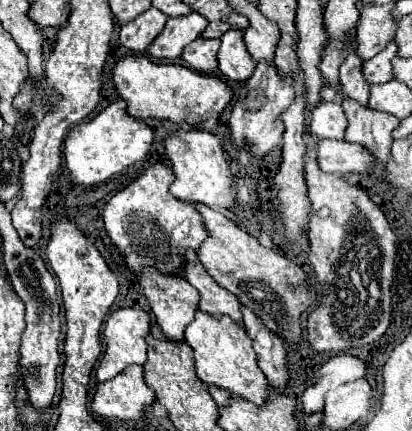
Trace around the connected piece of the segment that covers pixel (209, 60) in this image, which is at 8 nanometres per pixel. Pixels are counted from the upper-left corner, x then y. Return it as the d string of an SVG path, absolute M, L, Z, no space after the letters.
M199 37L183 49L183 59L199 73L215 73L217 51L219 51L219 39Z

